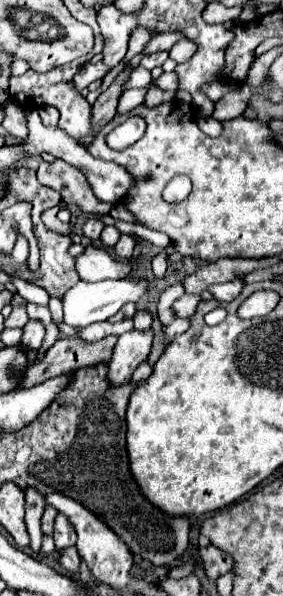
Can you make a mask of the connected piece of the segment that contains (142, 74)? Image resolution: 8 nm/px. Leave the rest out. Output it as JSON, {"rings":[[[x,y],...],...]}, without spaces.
{"rings":[[[138,67],[136,71],[132,71],[134,75],[130,77],[130,81],[128,81],[128,85],[126,85],[126,89],[132,89],[132,87],[148,87],[150,83],[152,83],[152,75],[150,75],[150,71],[148,69],[144,69],[144,67]]]}

